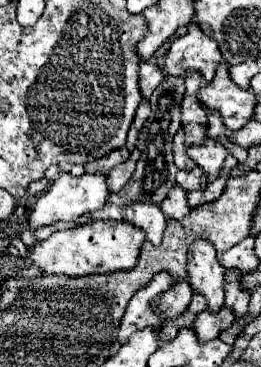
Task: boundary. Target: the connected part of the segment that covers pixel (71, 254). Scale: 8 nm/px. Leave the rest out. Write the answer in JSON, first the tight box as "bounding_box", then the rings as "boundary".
{"bounding_box":[30,220,144,278],"boundary":[[[112,220],[110,222],[92,222],[92,224],[84,224],[78,228],[50,234],[48,240],[38,242],[34,246],[34,250],[30,252],[30,258],[32,258],[34,266],[38,266],[42,270],[42,274],[62,274],[62,276],[74,276],[74,278],[90,276],[90,274],[110,274],[110,272],[118,272],[118,270],[132,270],[136,266],[142,242],[144,242],[144,232],[140,232],[138,228],[132,228],[132,224],[112,222]]]}

